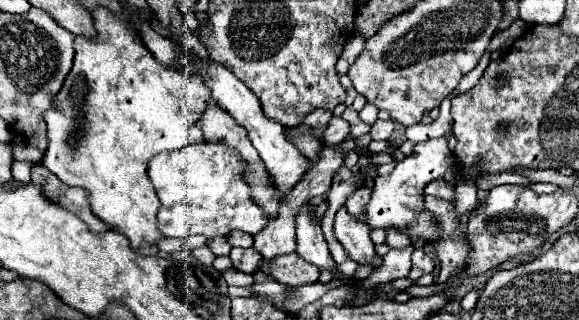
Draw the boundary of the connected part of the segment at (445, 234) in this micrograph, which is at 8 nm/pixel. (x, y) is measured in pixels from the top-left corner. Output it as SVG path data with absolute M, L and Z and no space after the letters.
M426 195L424 207L436 219L440 219L442 239L438 243L432 243L432 247L436 249L436 255L442 265L442 271L440 271L436 283L446 283L450 273L458 273L460 269L464 269L470 247L460 233L460 221L458 221L458 215L454 213L450 201Z

